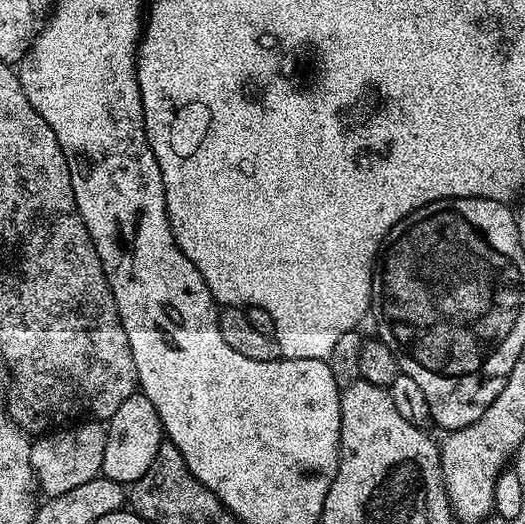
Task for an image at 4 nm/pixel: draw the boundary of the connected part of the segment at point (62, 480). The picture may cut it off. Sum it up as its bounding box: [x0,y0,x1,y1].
[31,421,107,497]

